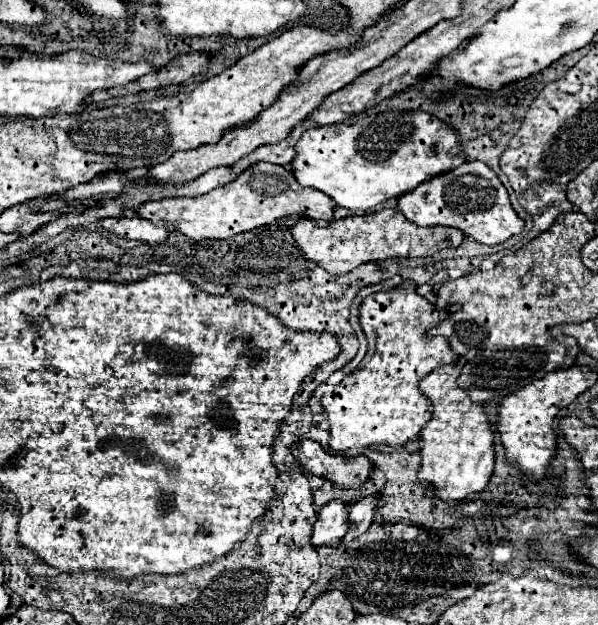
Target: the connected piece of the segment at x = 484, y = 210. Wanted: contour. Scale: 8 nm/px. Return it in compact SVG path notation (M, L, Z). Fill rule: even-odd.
M467 161L449 173L441 173L425 183L421 183L413 193L405 193L405 197L397 199L399 211L415 225L445 225L463 231L463 235L473 237L483 245L497 245L507 241L513 235L523 231L525 221L513 211L509 203L507 189L497 179L497 175L481 161ZM463 177L471 177L461 183Z

